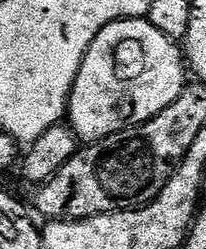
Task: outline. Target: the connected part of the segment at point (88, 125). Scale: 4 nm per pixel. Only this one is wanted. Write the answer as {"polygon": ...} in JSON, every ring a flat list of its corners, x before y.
{"polygon":[[145,18,117,20,93,40,68,98,66,119,80,141,104,140,153,119,183,93,185,56,180,45]]}

